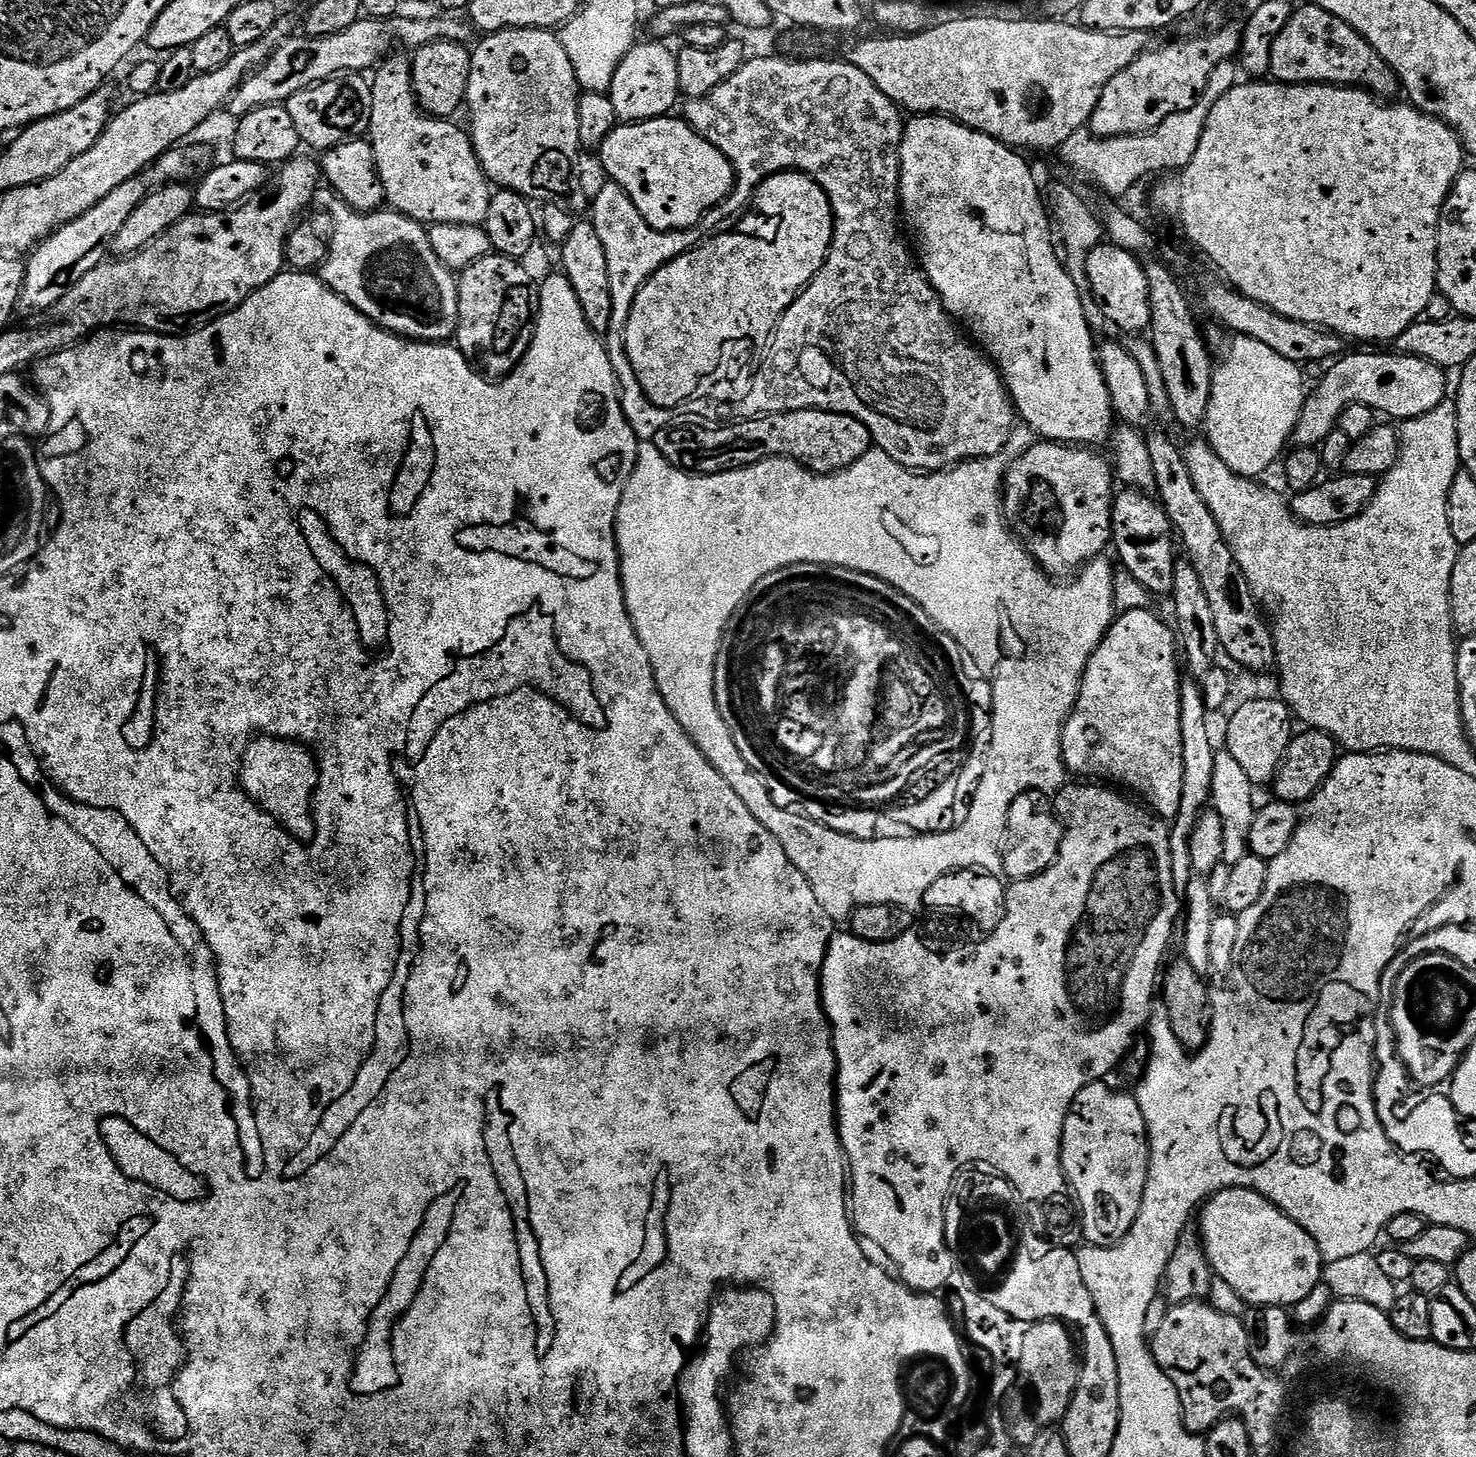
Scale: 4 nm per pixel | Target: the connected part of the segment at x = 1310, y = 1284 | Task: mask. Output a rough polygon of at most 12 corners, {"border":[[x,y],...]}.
{"border":[[1227,1188],[1198,1227],[1213,1273],[1248,1306],[1295,1306],[1320,1248],[1254,1190]]}

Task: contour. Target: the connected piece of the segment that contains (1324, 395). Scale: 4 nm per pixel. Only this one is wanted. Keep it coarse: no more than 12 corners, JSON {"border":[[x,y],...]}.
{"border":[[1384,350],[1341,355],[1292,431],[1315,449],[1342,410],[1403,422],[1446,399],[1445,369]]}

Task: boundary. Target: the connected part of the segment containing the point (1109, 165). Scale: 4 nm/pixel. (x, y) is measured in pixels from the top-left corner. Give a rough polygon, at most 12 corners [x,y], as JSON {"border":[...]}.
{"border":[[1214,66],[1190,110],[1141,136],[1103,140],[1087,127],[1058,150],[1108,195],[1143,176],[1185,168],[1214,102],[1236,87]]}

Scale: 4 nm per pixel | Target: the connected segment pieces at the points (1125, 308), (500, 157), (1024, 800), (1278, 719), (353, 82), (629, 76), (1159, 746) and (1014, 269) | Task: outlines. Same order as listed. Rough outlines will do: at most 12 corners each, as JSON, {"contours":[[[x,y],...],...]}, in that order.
{"contours":[[[1102,242],[1082,275],[1116,328],[1152,323],[1137,253]],[[555,31],[471,49],[466,113],[493,185],[580,188],[582,89]],[[1047,793],[1020,794],[1001,844],[1004,876],[1045,872],[1064,829]],[[1283,699],[1248,700],[1226,750],[1253,786],[1271,785],[1294,735]],[[341,74],[286,101],[301,145],[363,137],[372,85]],[[637,42],[614,74],[617,121],[656,120],[681,99],[677,53]],[[1120,612],[1060,736],[1073,777],[1182,806],[1177,633]],[[949,116],[900,143],[900,207],[1019,419],[1113,438],[1031,166]]]}

